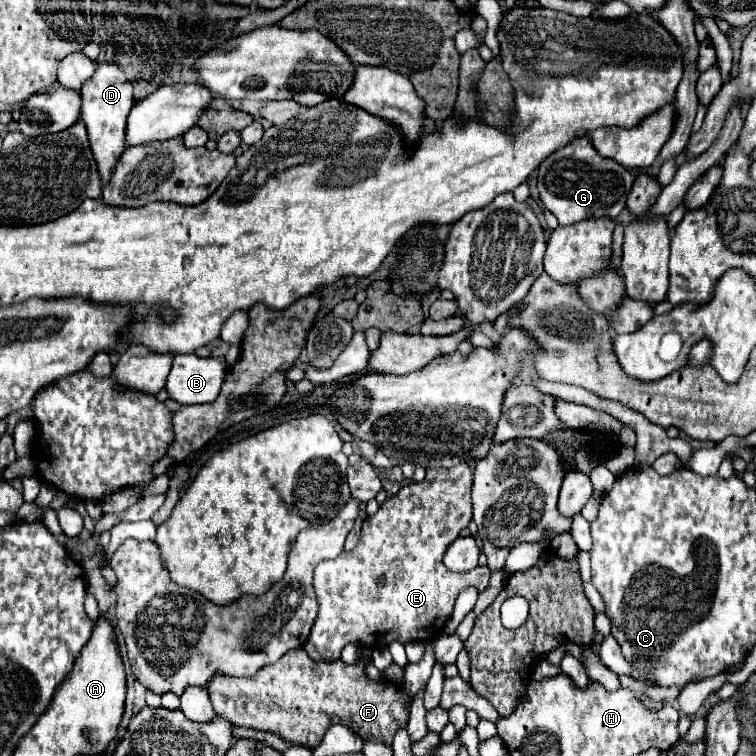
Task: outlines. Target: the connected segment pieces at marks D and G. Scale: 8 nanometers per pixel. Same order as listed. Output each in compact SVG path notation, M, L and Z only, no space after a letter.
M100 62L94 70L94 74L82 84L82 120L88 128L88 138L90 138L90 148L94 152L94 158L98 162L98 170L102 176L102 182L106 182L112 174L112 168L120 154L126 148L126 118L134 106L134 96L132 96L132 84L124 76L124 72L112 64L112 62Z
M578 138L570 146L556 150L538 168L540 200L560 224L576 224L588 218L616 218L632 190L634 176L614 160L602 158L588 138Z

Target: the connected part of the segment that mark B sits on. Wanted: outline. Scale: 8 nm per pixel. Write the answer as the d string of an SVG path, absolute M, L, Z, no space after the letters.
M176 354L166 390L170 392L170 398L180 404L208 404L214 402L220 394L222 382L226 378L226 366L216 358L200 358L196 354Z

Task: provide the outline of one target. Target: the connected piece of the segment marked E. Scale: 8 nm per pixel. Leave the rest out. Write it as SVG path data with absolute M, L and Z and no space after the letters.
M458 464L450 470L428 470L426 472L426 478L420 482L420 484L404 484L398 494L394 494L392 498L388 498L380 510L374 514L374 516L366 516L364 522L362 522L362 530L360 530L360 538L358 538L358 544L350 550L350 552L342 552L338 558L334 560L322 560L316 570L314 570L314 590L316 590L316 596L318 596L318 602L320 602L320 610L318 610L318 618L310 630L310 636L304 644L304 650L308 652L308 656L316 662L320 660L338 660L344 646L348 644L358 644L358 646L368 646L368 648L380 648L380 646L388 646L390 642L398 640L402 644L410 642L410 640L418 640L418 642L428 642L428 640L434 640L436 636L442 634L442 628L444 628L444 622L450 618L452 614L452 608L454 608L454 602L460 594L460 590L468 588L468 586L478 586L480 592L486 590L488 586L488 580L490 580L490 570L488 568L482 568L482 566L476 566L474 570L470 572L450 572L444 562L442 562L442 556L446 552L446 548L460 536L460 530L466 528L472 520L472 502L470 502L470 490L472 490L472 470L468 464Z

